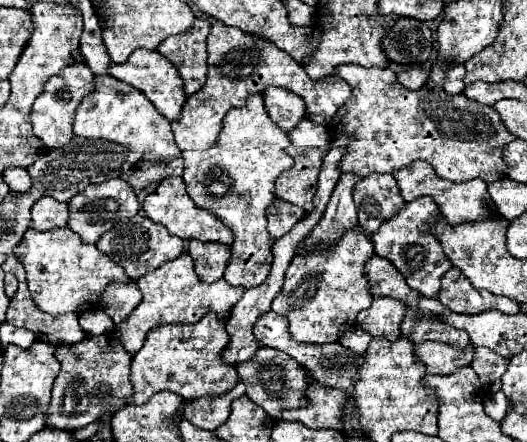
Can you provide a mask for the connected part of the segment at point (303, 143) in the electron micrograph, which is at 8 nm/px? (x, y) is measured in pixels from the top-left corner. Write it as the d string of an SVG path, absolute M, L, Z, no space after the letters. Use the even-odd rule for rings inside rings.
M303 119L303 121L289 133L289 139L291 139L291 143L297 145L297 147L323 147L323 145L329 145L331 135L329 135L327 127L315 125L313 121Z

